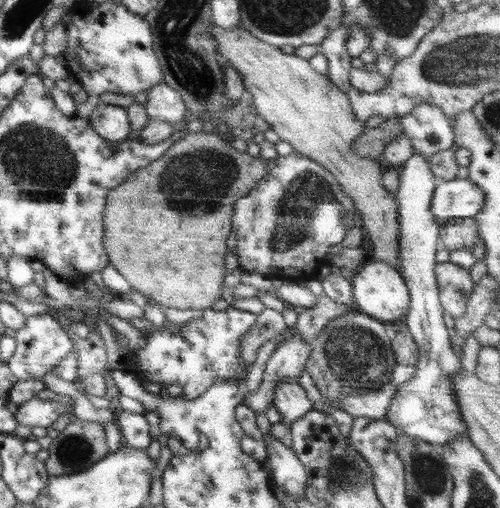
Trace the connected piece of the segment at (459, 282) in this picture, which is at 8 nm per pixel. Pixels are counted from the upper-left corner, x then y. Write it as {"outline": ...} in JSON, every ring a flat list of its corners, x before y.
{"outline":[[447,261,435,266,437,292,440,294,442,309,454,319,463,316,467,301,474,293,471,281,471,269,463,269,459,265]]}

